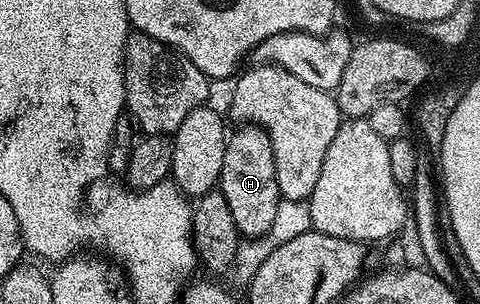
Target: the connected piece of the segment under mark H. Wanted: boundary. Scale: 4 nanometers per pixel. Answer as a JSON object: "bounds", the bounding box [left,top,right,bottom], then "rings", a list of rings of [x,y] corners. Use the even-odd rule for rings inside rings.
{"bounds":[219,126,282,238],"rings":[[[245,126],[242,132],[228,137],[223,150],[223,170],[219,187],[223,198],[227,198],[227,207],[231,210],[231,218],[235,218],[238,233],[245,238],[265,238],[273,228],[277,217],[277,208],[281,205],[282,194],[275,174],[275,150],[271,150],[269,137],[256,126]]]}

